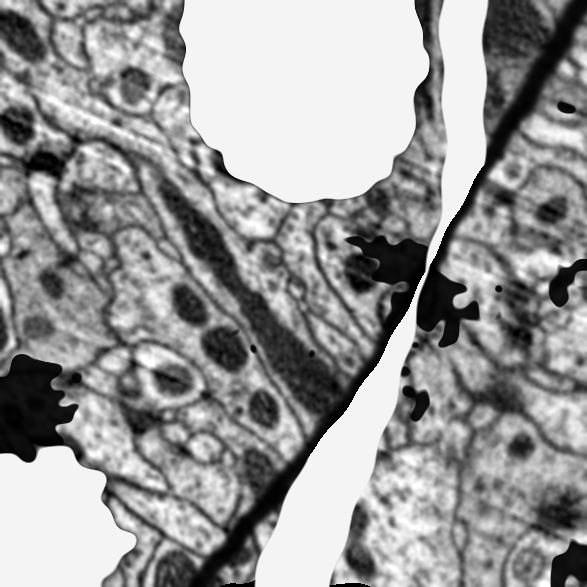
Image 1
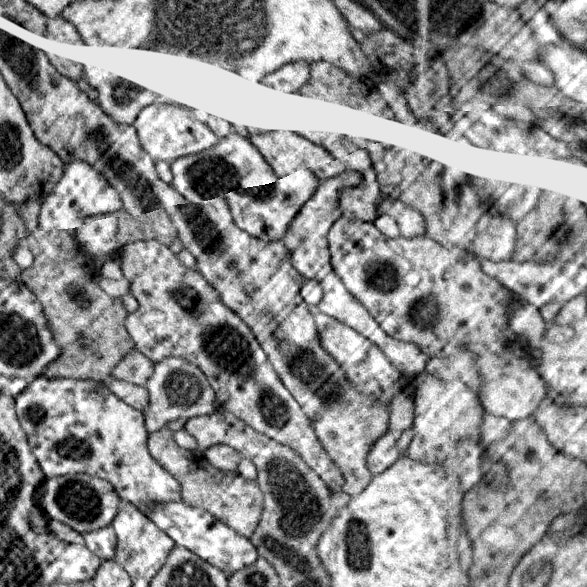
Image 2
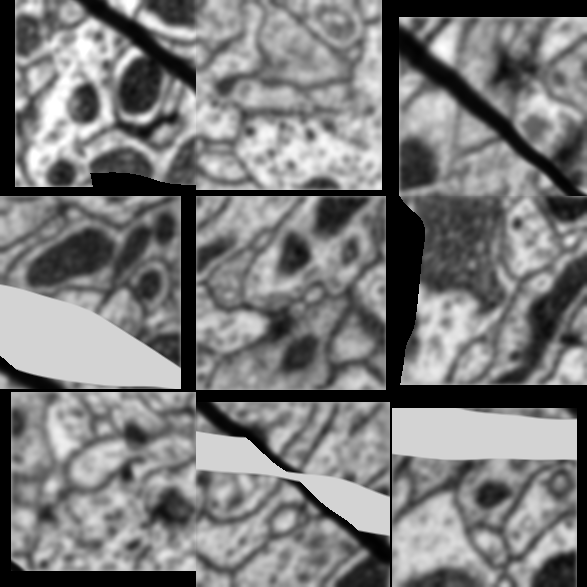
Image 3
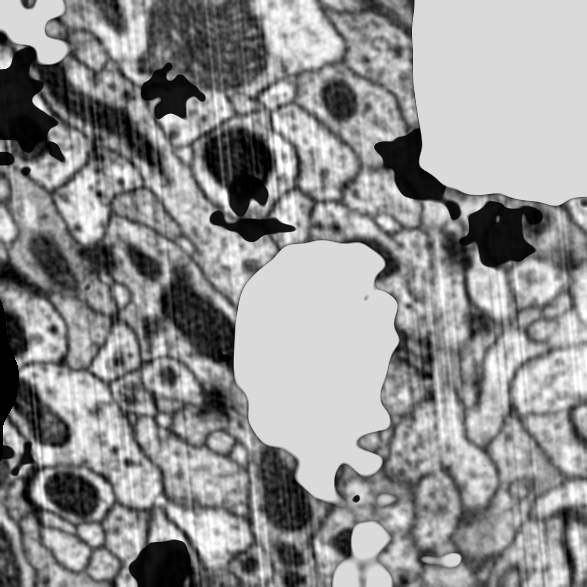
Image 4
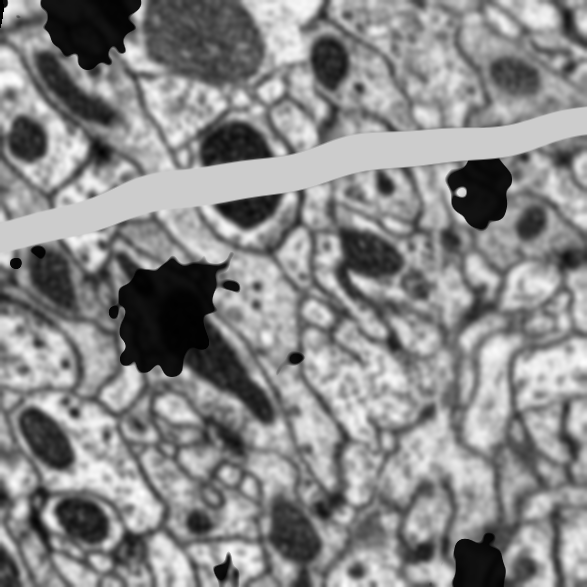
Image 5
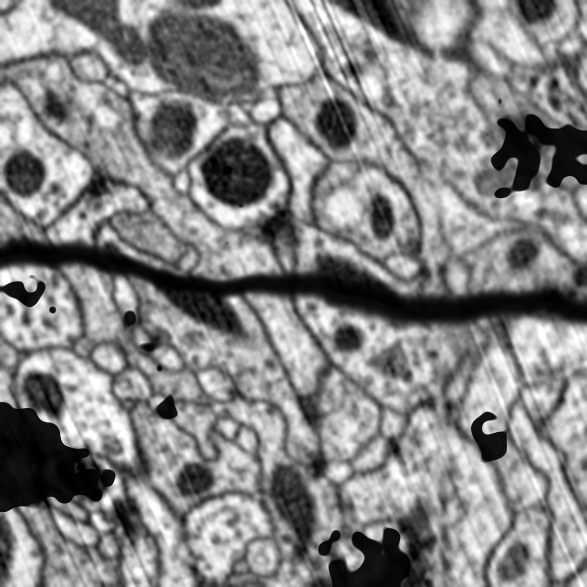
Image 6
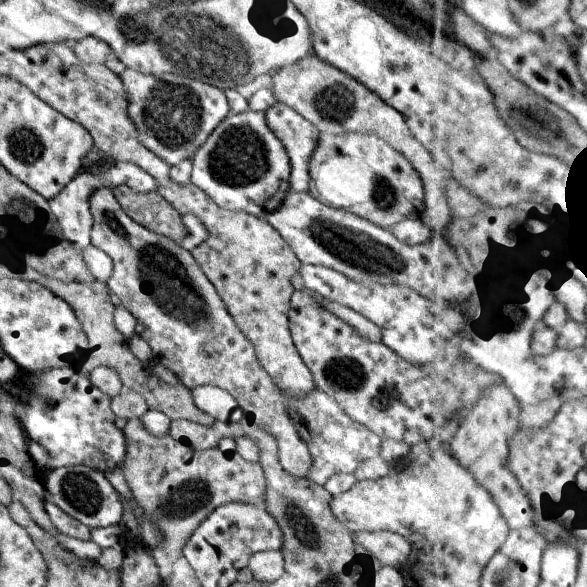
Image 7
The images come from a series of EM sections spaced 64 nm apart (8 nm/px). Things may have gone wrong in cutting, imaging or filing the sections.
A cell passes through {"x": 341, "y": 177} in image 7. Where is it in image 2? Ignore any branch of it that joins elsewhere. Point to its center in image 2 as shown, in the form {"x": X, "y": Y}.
{"x": 410, "y": 223}

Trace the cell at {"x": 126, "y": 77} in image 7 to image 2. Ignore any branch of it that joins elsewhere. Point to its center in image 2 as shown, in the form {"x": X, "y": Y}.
{"x": 166, "y": 132}

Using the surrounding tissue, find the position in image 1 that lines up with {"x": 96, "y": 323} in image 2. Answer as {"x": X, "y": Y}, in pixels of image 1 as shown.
{"x": 66, "y": 310}

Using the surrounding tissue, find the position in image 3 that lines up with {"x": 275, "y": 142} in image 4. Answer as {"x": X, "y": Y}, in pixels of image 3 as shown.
{"x": 541, "y": 549}

